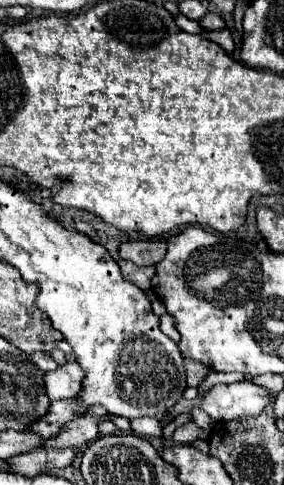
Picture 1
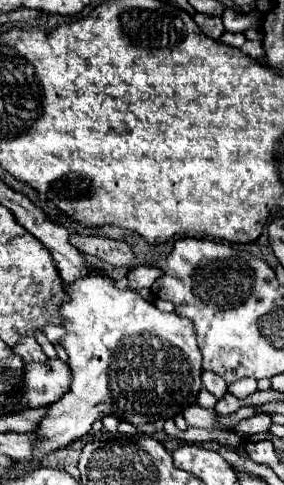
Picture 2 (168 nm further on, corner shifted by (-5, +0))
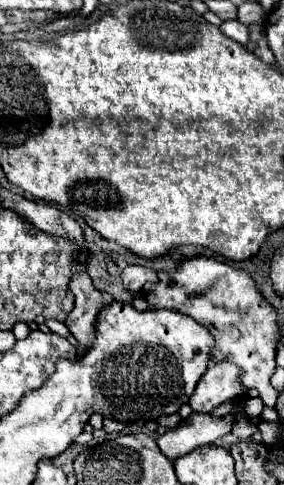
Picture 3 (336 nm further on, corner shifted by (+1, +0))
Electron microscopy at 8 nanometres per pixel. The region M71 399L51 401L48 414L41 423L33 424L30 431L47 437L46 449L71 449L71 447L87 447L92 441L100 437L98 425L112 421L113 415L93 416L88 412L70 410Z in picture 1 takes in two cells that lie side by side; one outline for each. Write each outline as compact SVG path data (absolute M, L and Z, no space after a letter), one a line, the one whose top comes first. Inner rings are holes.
M71 399L51 401L51 406L50 409L48 409L48 414L44 416L44 419L41 420L41 423L33 424L33 426L31 426L30 428L30 431L37 432L42 437L52 437L58 435L59 431L70 424L71 421L86 416L86 412L78 412L76 408L75 411L77 413L74 414L74 410L70 410L70 404L73 404L73 401Z
M86 412L86 416L73 420L65 426L58 435L47 437L44 448L46 449L71 449L71 447L87 447L92 441L100 437L98 425L102 422L112 421L113 415L93 416Z

